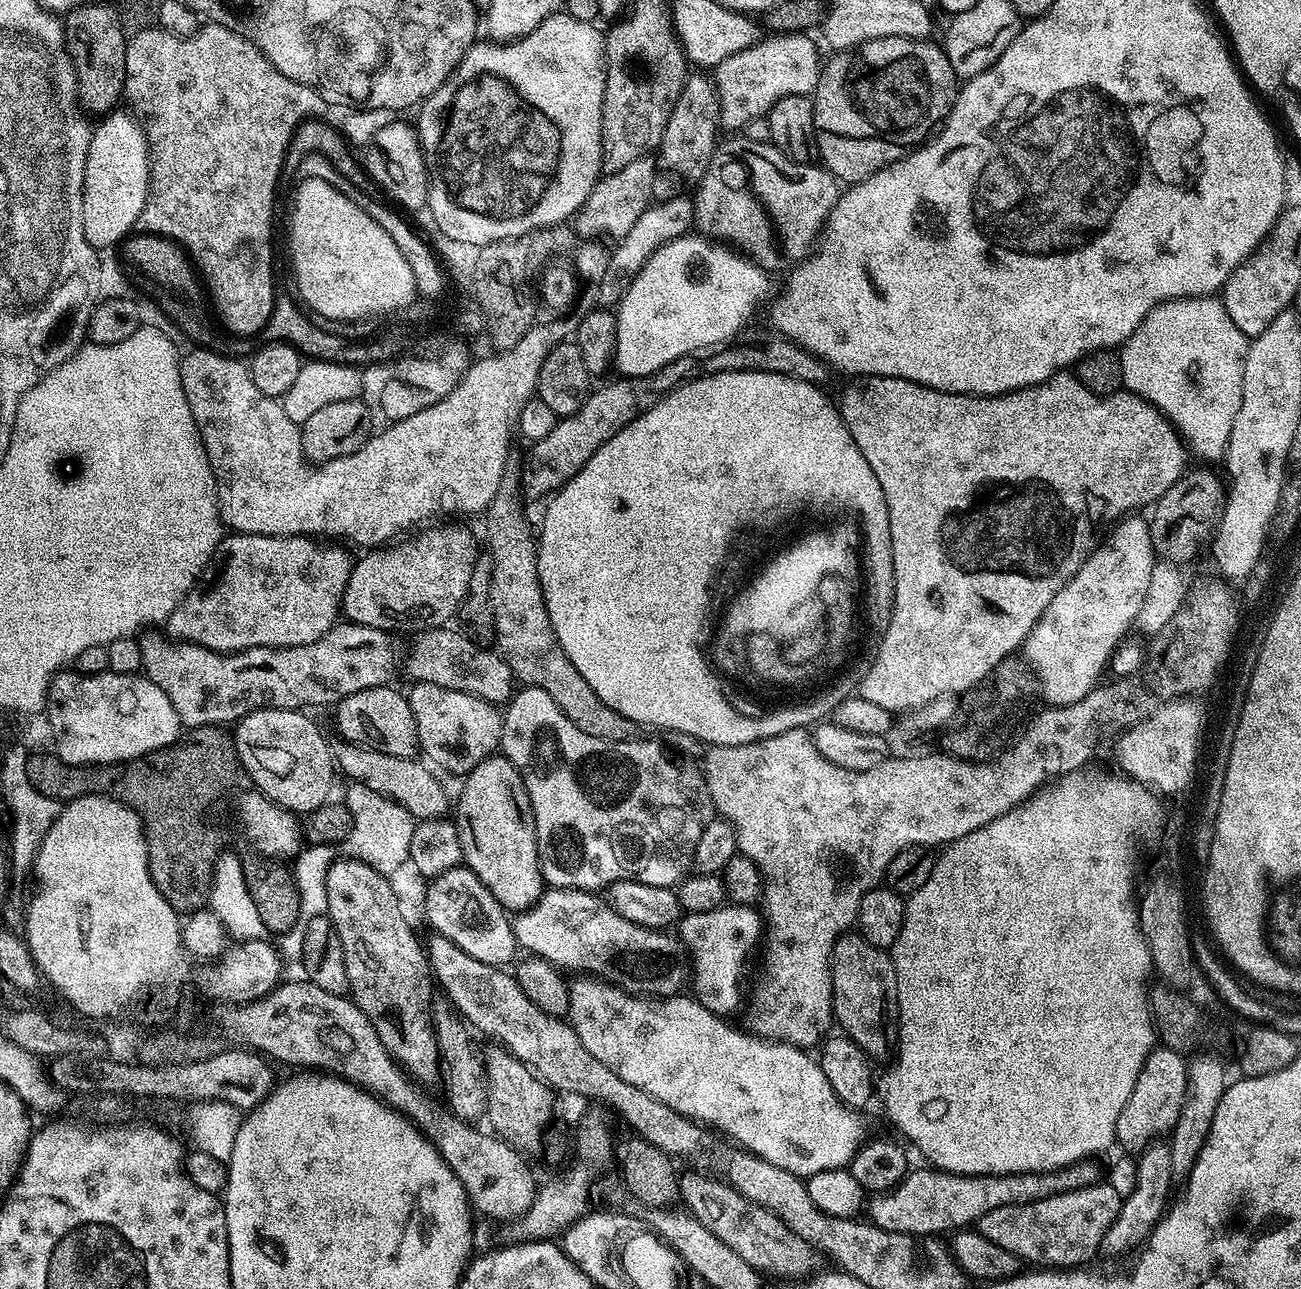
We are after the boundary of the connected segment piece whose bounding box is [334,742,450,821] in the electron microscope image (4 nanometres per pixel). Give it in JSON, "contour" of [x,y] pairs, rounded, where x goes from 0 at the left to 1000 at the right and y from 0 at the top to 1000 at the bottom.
{"contour":[[[267,576],[259,578],[257,580],[257,593],[261,598],[262,596],[268,602],[268,606],[282,608],[284,613],[306,622],[321,637],[340,636],[345,632],[344,614],[338,609],[337,604],[331,599],[333,597],[328,592],[322,593],[322,589],[316,587],[294,585]]]}

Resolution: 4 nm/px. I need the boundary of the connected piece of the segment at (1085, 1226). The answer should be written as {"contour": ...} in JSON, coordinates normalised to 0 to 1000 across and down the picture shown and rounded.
{"contour":[[[843,917],[836,922],[810,926],[788,934],[774,934],[761,939],[752,948],[752,955],[767,964],[770,970],[784,975],[793,982],[808,982],[812,985],[824,985],[833,982],[849,967],[850,954],[859,945],[862,929],[851,917]]]}

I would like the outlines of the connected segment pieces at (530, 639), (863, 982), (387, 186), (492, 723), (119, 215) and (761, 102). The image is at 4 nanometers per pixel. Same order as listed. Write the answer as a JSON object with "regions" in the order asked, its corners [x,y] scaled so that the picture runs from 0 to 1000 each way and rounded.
{"regions":[[[[384,378],[374,398],[374,425],[378,429],[380,436],[377,463],[381,486],[380,502],[392,517],[394,525],[400,531],[420,535],[420,538],[426,542],[429,551],[432,551],[432,554],[435,554],[435,557],[438,557],[438,560],[441,560],[441,563],[444,563],[447,569],[453,569],[453,573],[463,573],[466,576],[490,573],[489,561],[475,554],[475,551],[469,551],[469,548],[466,548],[466,545],[463,545],[463,542],[460,542],[460,538],[453,535],[453,529],[450,529],[450,526],[444,523],[441,514],[435,510],[423,486],[423,476],[420,473],[420,467],[415,457],[412,438],[414,422],[410,418],[410,410],[406,407],[406,403],[403,401],[397,379],[390,378]]],[[[660,722],[645,726],[640,738],[640,787],[645,800],[652,804],[668,821],[686,815],[690,806],[690,756],[680,736],[666,731]]],[[[303,92],[291,104],[287,104],[278,127],[282,135],[298,152],[302,152],[311,161],[325,162],[329,157],[329,133],[319,99],[307,92]]],[[[320,529],[316,532],[317,534],[313,535],[312,539],[315,551],[318,551],[323,580],[333,593],[339,593],[344,599],[359,600],[364,594],[367,594],[367,591],[384,581],[387,560],[382,547],[375,546],[367,540],[343,535],[333,531]]],[[[85,87],[82,88],[84,90],[77,97],[75,95],[71,99],[63,151],[63,178],[66,182],[65,187],[69,188],[70,192],[75,194],[86,192],[89,189],[90,192],[107,175],[108,167],[114,156],[115,112],[111,97],[104,89],[101,91],[95,87]]],[[[604,25],[593,26],[585,30],[583,34],[576,36],[573,39],[567,39],[567,42],[561,42],[558,48],[551,50],[549,54],[550,69],[553,74],[553,95],[557,100],[571,100],[572,97],[579,92],[590,91],[590,86],[598,79],[598,76],[605,74],[620,74],[626,72],[632,52],[632,43],[627,38],[623,27],[616,25]]]]}

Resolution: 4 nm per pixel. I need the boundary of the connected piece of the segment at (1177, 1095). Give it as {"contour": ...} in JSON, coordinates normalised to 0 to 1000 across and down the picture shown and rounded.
{"contour":[[[889,811],[882,817],[878,827],[878,833],[875,833],[875,839],[872,839],[872,846],[869,852],[865,852],[865,858],[862,858],[862,864],[859,864],[858,874],[858,888],[865,894],[873,895],[882,890],[884,885],[893,878],[899,879],[906,869],[912,849],[913,825],[902,813]]]}

